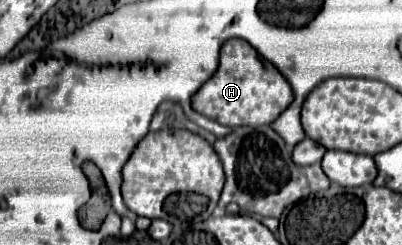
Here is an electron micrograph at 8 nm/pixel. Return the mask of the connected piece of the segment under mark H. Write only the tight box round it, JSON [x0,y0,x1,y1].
[192,38,292,128]

